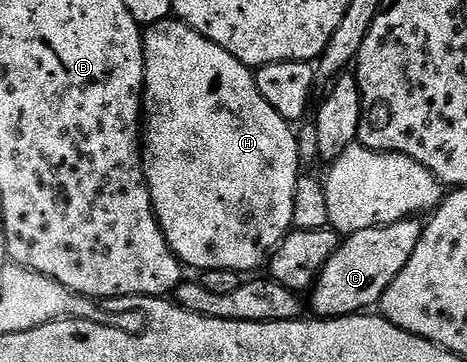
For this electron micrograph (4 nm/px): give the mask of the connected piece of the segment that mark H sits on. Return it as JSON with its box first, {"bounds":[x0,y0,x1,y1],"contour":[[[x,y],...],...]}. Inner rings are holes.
{"bounds":[143,17,301,273],"contour":[[[170,17],[158,23],[148,24],[144,28],[145,41],[145,93],[143,96],[143,162],[145,179],[149,182],[149,192],[161,232],[165,234],[167,245],[181,260],[186,268],[194,267],[197,273],[211,269],[231,269],[248,273],[256,267],[264,268],[267,260],[285,240],[286,235],[294,230],[295,189],[301,167],[301,155],[297,152],[297,139],[293,136],[294,128],[263,97],[257,88],[254,72],[240,63],[235,56],[215,45],[207,37],[193,31],[176,17]]]}

